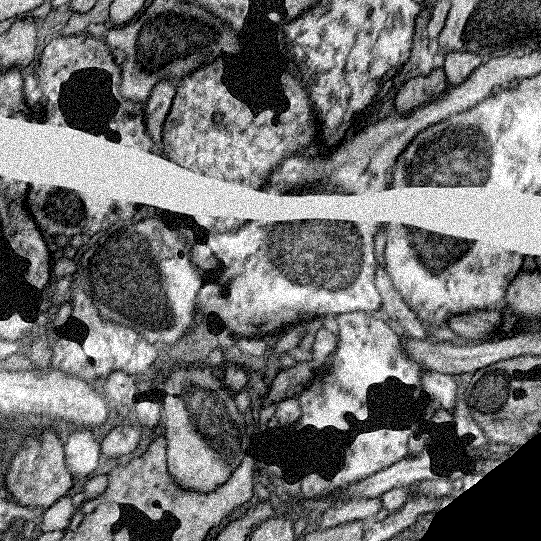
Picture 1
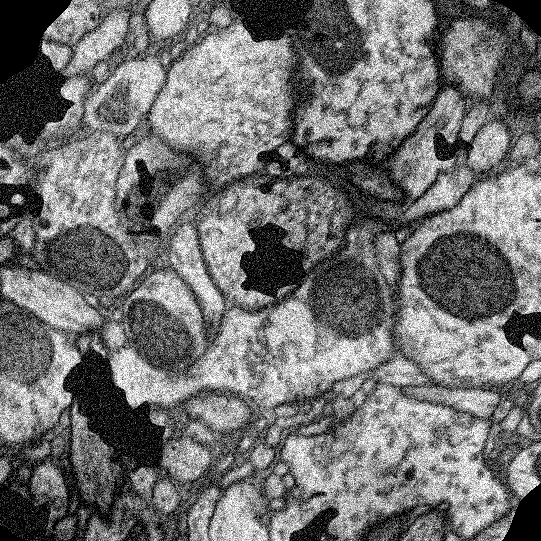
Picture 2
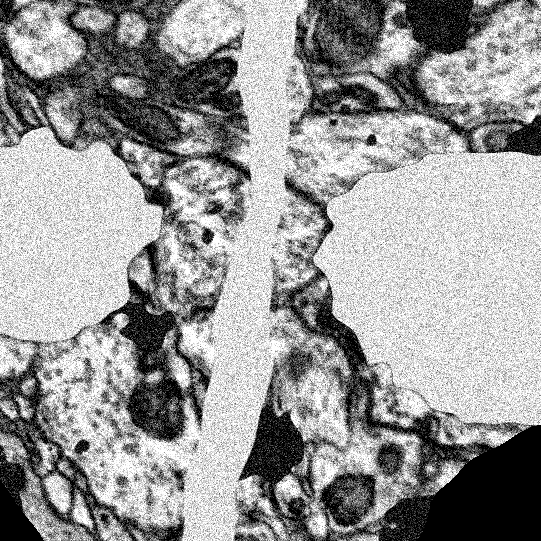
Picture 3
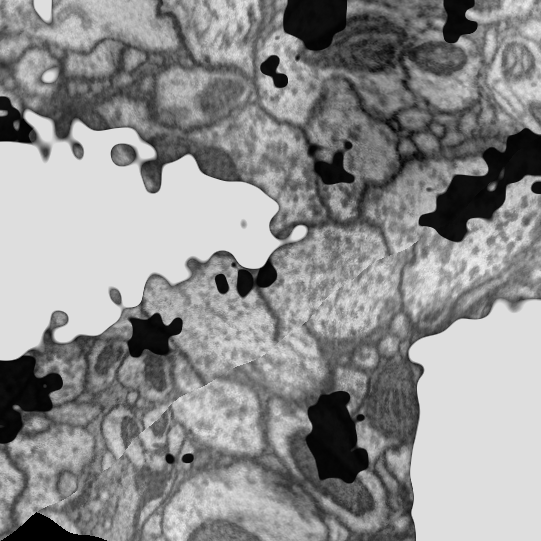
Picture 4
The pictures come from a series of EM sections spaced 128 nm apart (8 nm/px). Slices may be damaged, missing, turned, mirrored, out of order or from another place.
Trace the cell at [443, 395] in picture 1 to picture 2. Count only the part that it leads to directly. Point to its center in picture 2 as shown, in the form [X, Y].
[483, 402]

